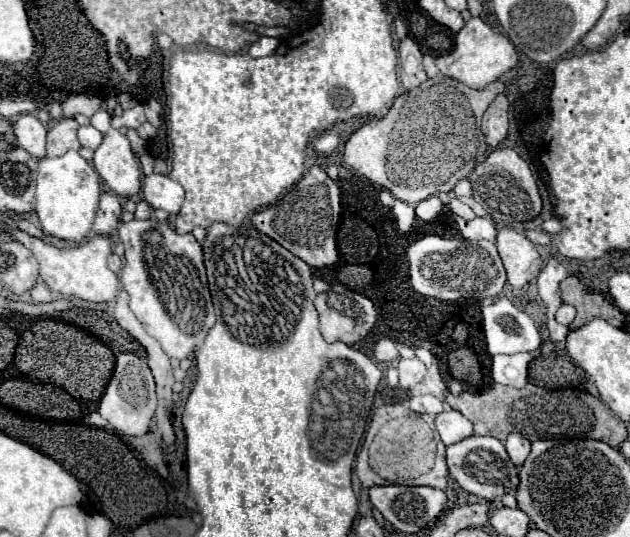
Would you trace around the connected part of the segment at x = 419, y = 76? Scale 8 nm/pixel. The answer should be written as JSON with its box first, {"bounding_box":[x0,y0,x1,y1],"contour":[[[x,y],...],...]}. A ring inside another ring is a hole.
{"bounding_box":[398,37,428,89],"contour":[[[406,37],[400,41],[398,47],[400,53],[400,79],[406,89],[416,89],[420,83],[428,79],[424,67],[422,67],[422,51],[414,43],[412,37]]]}

